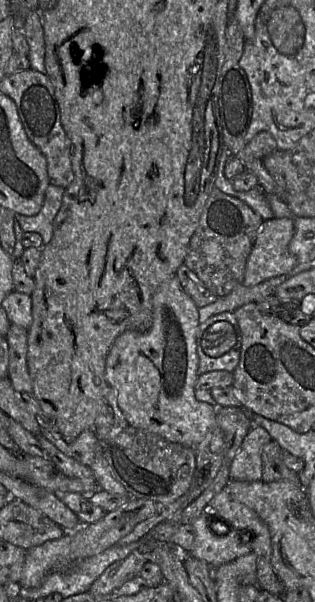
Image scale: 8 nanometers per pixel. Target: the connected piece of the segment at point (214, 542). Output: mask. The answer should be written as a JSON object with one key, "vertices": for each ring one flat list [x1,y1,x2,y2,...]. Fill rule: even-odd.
{"vertices":[[200,515,192,523,195,540,188,554,207,562,212,568,224,565,252,552,252,544,244,541,249,533,240,533,235,529,220,530,221,522,212,522]]}

